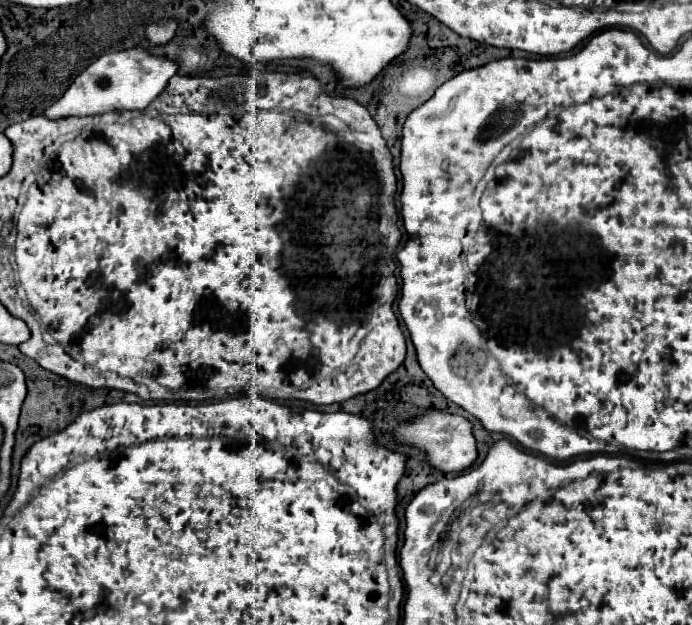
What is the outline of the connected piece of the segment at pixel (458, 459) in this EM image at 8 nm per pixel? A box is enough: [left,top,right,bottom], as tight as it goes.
[397,413,477,473]

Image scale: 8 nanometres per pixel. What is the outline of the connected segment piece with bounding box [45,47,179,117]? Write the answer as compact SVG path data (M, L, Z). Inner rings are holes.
M133 47L123 51L113 51L101 55L93 61L65 91L65 95L45 111L47 117L83 117L83 115L99 115L115 109L145 109L151 101L155 101L167 87L169 79L177 73L177 63L167 57L157 57L147 49Z

